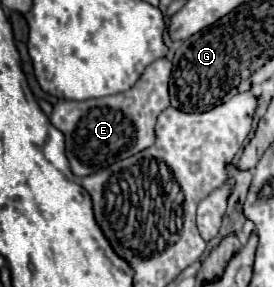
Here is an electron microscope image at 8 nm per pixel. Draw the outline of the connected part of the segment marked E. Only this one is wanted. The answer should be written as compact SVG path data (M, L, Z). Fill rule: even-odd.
M160 58L144 70L144 74L128 92L82 102L58 100L54 104L50 122L66 136L66 156L70 160L74 176L84 178L110 166L110 162L128 158L130 154L138 154L140 150L152 146L156 116L170 106L168 98L170 72L172 72L170 60Z

